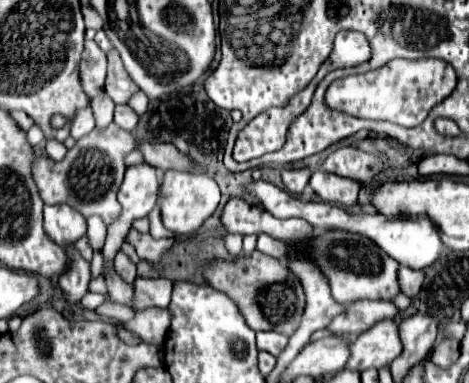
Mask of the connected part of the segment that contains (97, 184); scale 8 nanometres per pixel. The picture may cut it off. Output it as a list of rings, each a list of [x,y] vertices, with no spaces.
[[[114,122],[106,128],[94,128],[88,136],[80,138],[72,150],[62,160],[48,158],[34,162],[34,180],[40,190],[44,204],[68,204],[84,218],[100,216],[104,224],[112,224],[120,214],[120,204],[116,200],[118,188],[122,184],[126,164],[124,156],[138,146],[132,132],[118,128]]]

